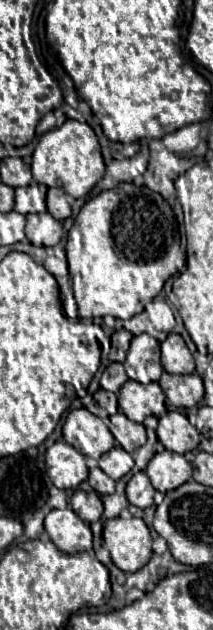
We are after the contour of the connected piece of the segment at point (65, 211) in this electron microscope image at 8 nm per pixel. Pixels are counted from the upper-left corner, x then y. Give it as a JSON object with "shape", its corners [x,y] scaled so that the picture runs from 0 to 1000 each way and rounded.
{"shape":[[[230,298],[221,305],[221,337],[258,349],[305,349],[333,343],[333,327],[315,321],[315,308],[286,298]]]}

